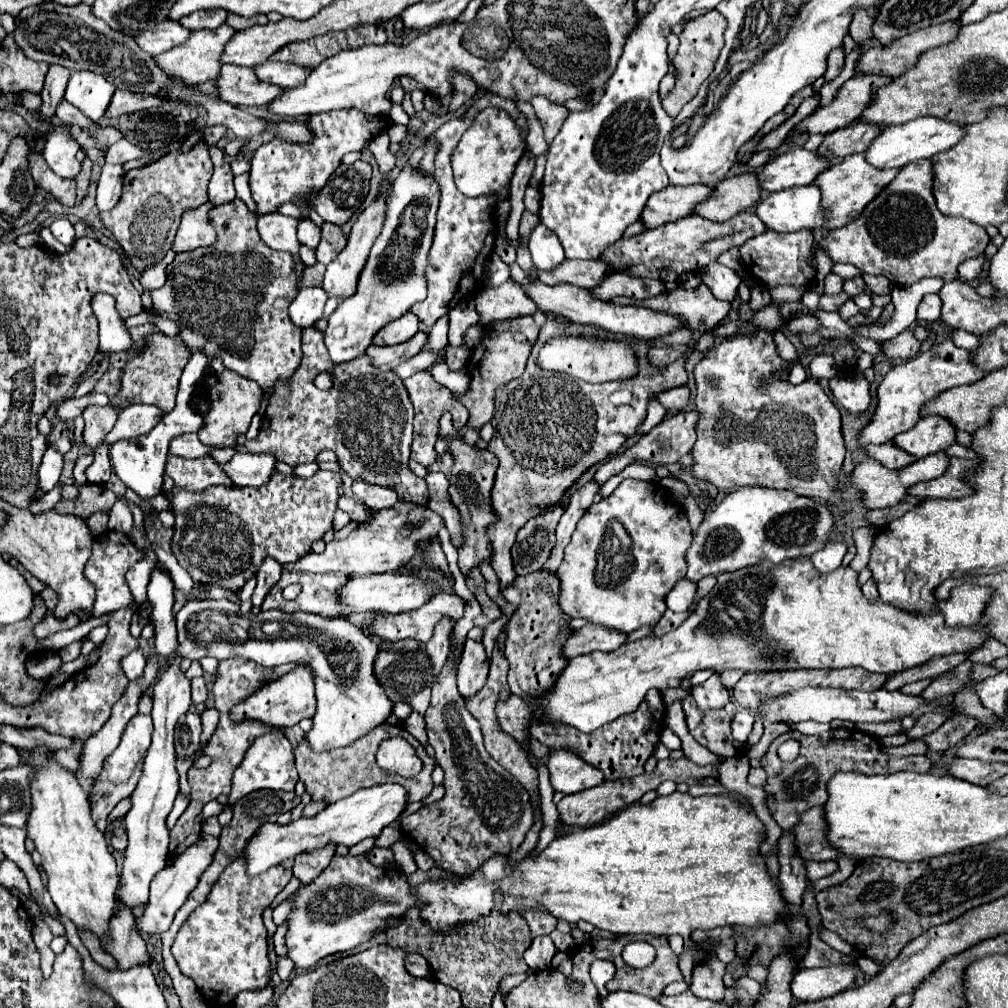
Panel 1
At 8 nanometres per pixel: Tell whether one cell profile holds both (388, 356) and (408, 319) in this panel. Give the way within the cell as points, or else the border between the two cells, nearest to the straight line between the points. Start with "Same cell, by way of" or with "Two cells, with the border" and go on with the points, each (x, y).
Two cells, with the border (372, 344), (381, 347), (403, 344), (404, 342), (411, 340), (420, 330), (422, 330)

